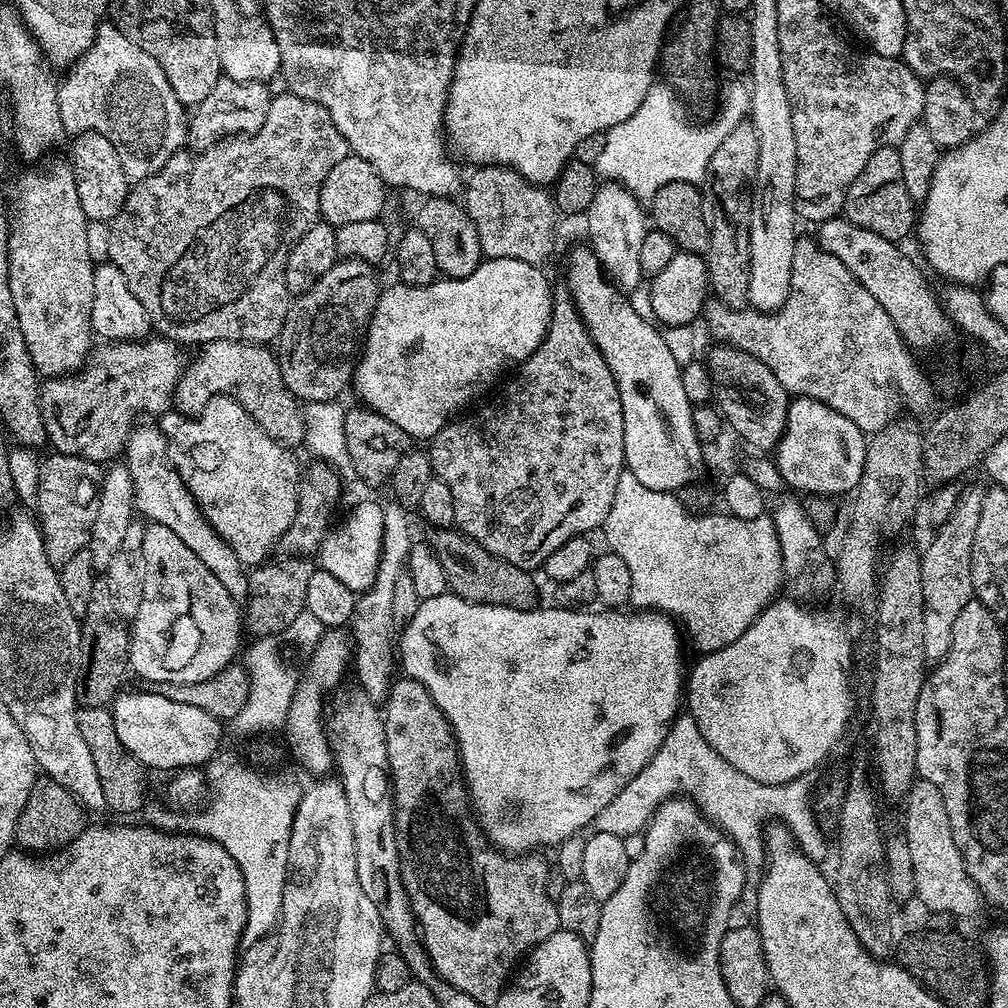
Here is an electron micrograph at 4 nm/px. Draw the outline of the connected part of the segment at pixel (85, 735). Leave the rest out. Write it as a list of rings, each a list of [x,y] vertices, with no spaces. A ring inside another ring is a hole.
[[[77,707],[78,729],[82,734],[82,739],[90,748],[91,757],[94,758],[97,777],[102,784],[102,791],[105,794],[105,802],[109,809],[116,812],[139,813],[145,807],[144,799],[148,796],[148,776],[149,769],[144,767],[134,754],[122,746],[118,740],[118,730],[114,730],[111,711],[107,707],[86,708]]]

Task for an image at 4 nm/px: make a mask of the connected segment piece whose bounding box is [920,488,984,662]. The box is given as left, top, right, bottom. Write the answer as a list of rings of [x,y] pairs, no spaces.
[[[972,488],[969,492],[959,493],[958,499],[953,503],[952,512],[943,524],[935,529],[936,537],[928,544],[928,549],[923,549],[920,565],[922,566],[922,598],[924,599],[925,645],[926,658],[929,662],[938,662],[946,658],[950,650],[950,642],[954,639],[954,621],[958,613],[966,607],[974,597],[972,594],[972,579],[970,578],[970,562],[972,561],[972,547],[974,546],[974,533],[978,530],[978,518],[982,510],[982,498],[984,492],[981,489]]]

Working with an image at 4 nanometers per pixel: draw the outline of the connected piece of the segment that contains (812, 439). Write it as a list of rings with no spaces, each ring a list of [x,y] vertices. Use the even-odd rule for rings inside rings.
[[[809,396],[795,397],[788,405],[784,433],[774,449],[774,461],[785,485],[812,496],[855,493],[860,486],[868,453],[865,432],[853,420]]]

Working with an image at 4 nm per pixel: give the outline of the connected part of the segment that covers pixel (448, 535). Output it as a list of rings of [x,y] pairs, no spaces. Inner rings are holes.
[[[455,527],[437,528],[431,534],[433,536],[427,537],[426,543],[438,562],[442,562],[442,570],[446,570],[446,582],[451,595],[460,596],[472,604],[493,604],[527,612],[537,607],[536,584],[532,581],[531,571],[490,554],[490,550],[486,550]]]

